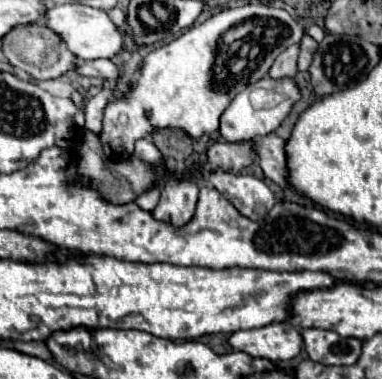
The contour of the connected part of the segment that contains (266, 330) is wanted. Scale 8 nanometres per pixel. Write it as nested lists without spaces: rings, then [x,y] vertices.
[[[290,322],[238,330],[230,334],[228,342],[238,352],[246,352],[254,358],[266,358],[270,362],[286,362],[298,356],[302,346],[302,338]]]

